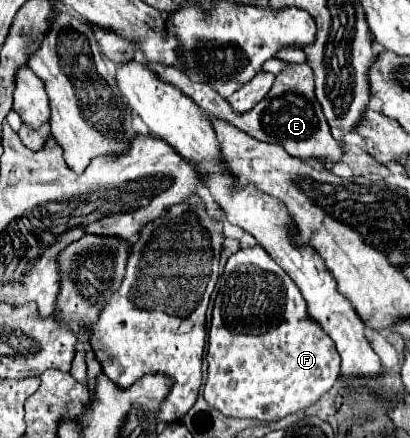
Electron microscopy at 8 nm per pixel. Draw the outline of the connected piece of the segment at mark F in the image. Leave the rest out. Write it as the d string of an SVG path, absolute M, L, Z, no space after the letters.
M259 244L235 252L227 260L225 272L217 282L207 362L207 384L203 388L205 400L225 416L255 418L261 422L277 422L287 414L295 414L315 404L339 378L341 364L331 338L313 318L309 320L307 304L297 284Z

